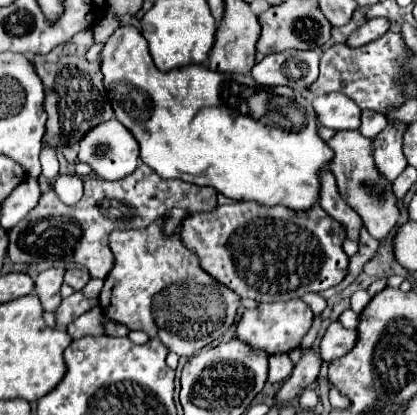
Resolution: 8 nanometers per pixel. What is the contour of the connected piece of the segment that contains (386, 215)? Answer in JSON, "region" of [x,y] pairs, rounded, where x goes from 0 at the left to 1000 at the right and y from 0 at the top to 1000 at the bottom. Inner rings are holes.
{"region":[[[818,313],[784,347],[803,366],[799,386],[789,390],[789,410],[808,429],[818,477],[827,477],[827,487],[866,520],[875,549],[894,573],[904,578],[923,573],[933,554],[947,545],[957,525],[957,506],[947,492],[947,472],[938,463],[938,439],[914,429],[899,410],[890,376],[890,337],[861,323],[856,313]]]}

